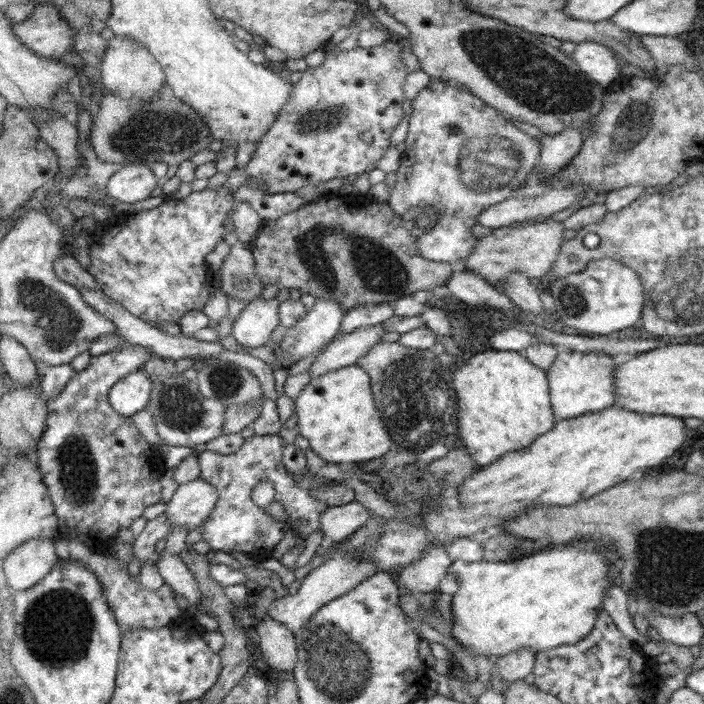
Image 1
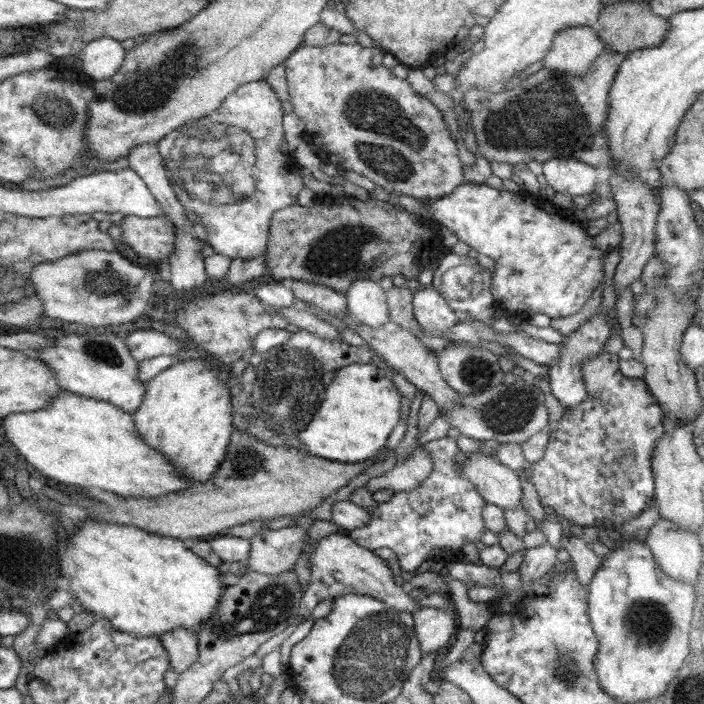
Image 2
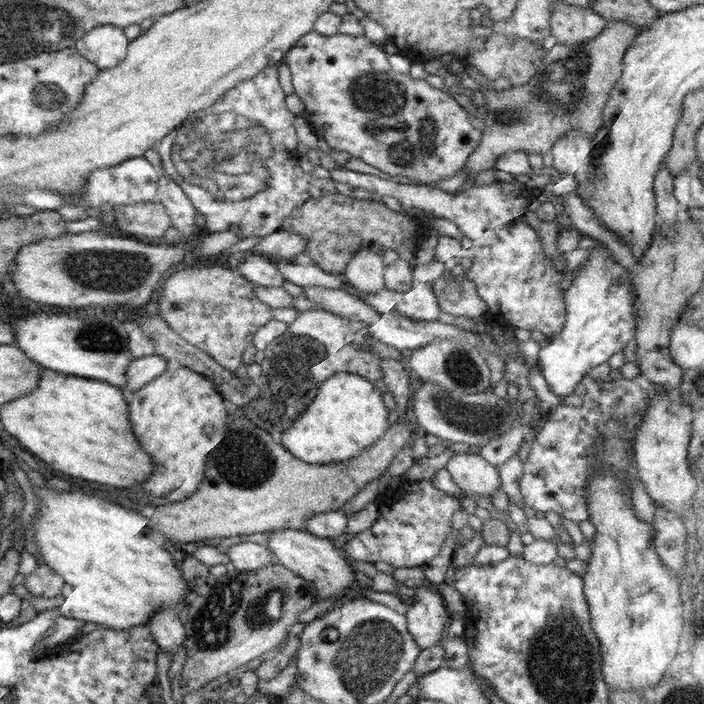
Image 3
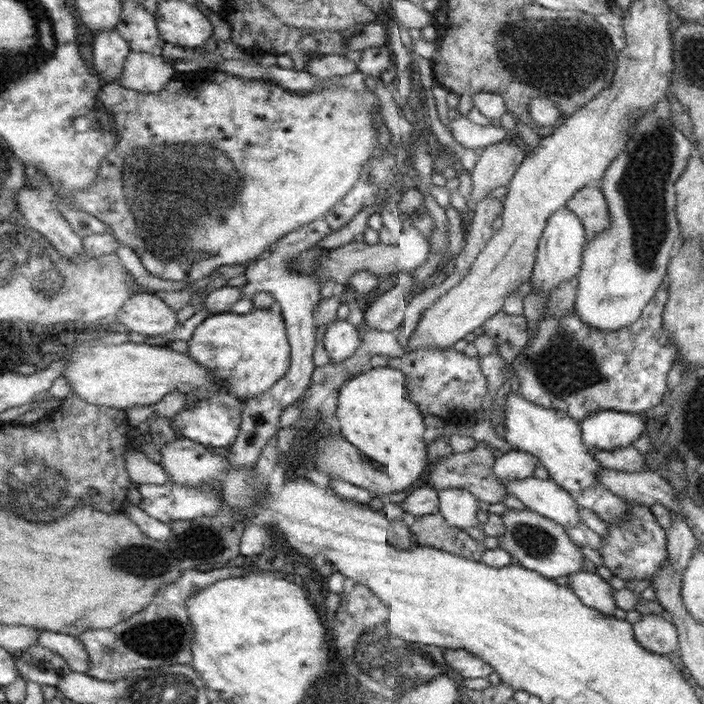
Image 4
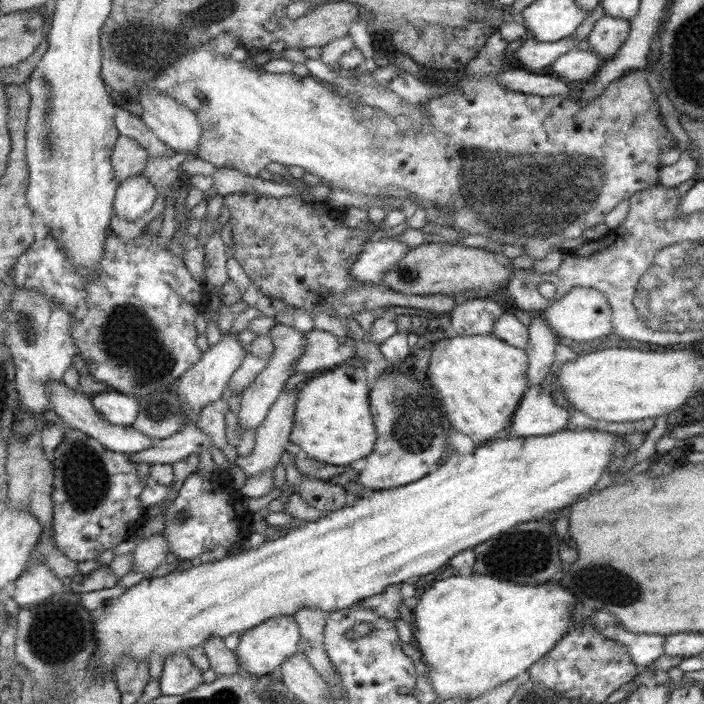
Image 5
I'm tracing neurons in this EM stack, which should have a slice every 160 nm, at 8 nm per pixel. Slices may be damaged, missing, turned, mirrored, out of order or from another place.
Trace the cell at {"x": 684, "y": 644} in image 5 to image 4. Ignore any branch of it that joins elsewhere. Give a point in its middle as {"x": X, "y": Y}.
{"x": 71, "y": 650}

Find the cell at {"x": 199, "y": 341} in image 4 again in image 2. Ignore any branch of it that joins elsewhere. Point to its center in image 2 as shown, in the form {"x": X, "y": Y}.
{"x": 184, "y": 414}

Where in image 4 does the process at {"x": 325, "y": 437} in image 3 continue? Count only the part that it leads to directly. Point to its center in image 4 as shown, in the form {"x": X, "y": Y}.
{"x": 380, "y": 412}

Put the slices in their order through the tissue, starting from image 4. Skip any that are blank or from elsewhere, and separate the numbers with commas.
4, 5, 1, 2, 3

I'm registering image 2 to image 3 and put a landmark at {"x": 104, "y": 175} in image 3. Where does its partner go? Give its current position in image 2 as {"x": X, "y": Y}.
{"x": 95, "y": 183}

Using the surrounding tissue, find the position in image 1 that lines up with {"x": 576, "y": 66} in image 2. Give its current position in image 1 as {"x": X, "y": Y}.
{"x": 127, "y": 66}

